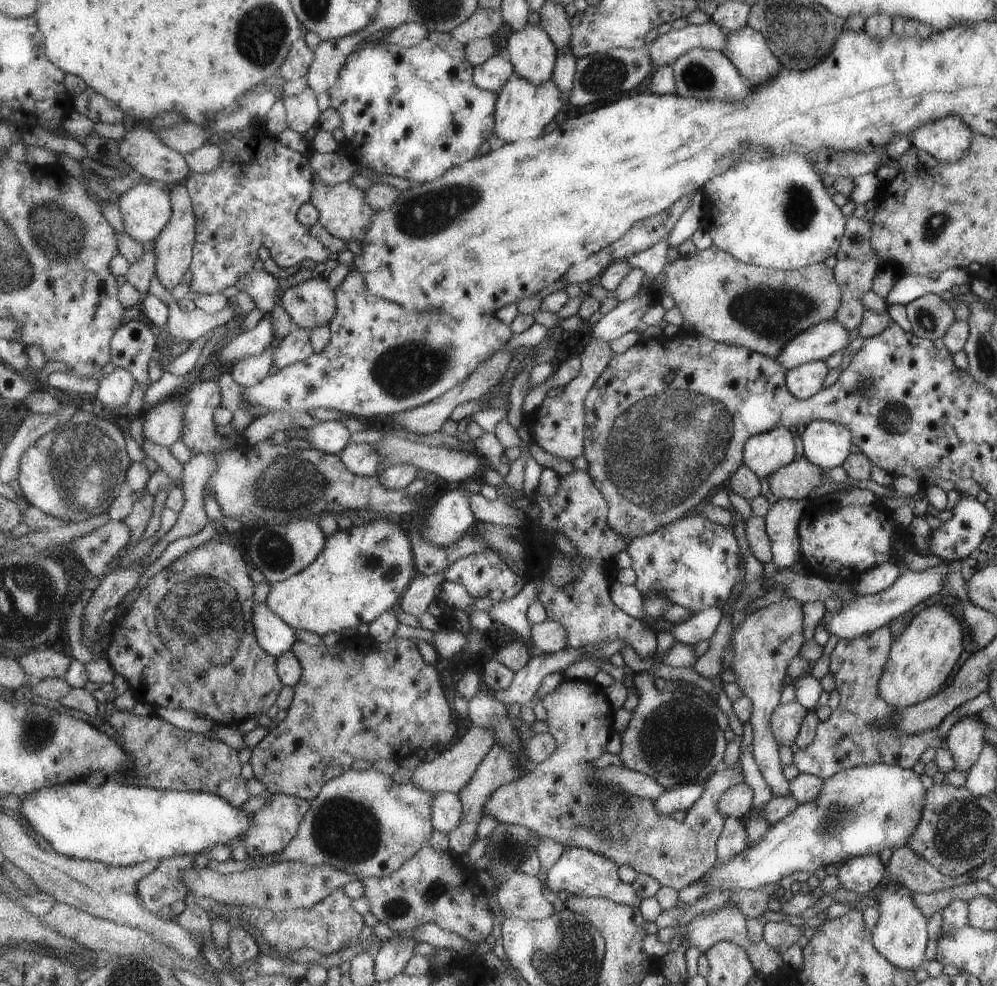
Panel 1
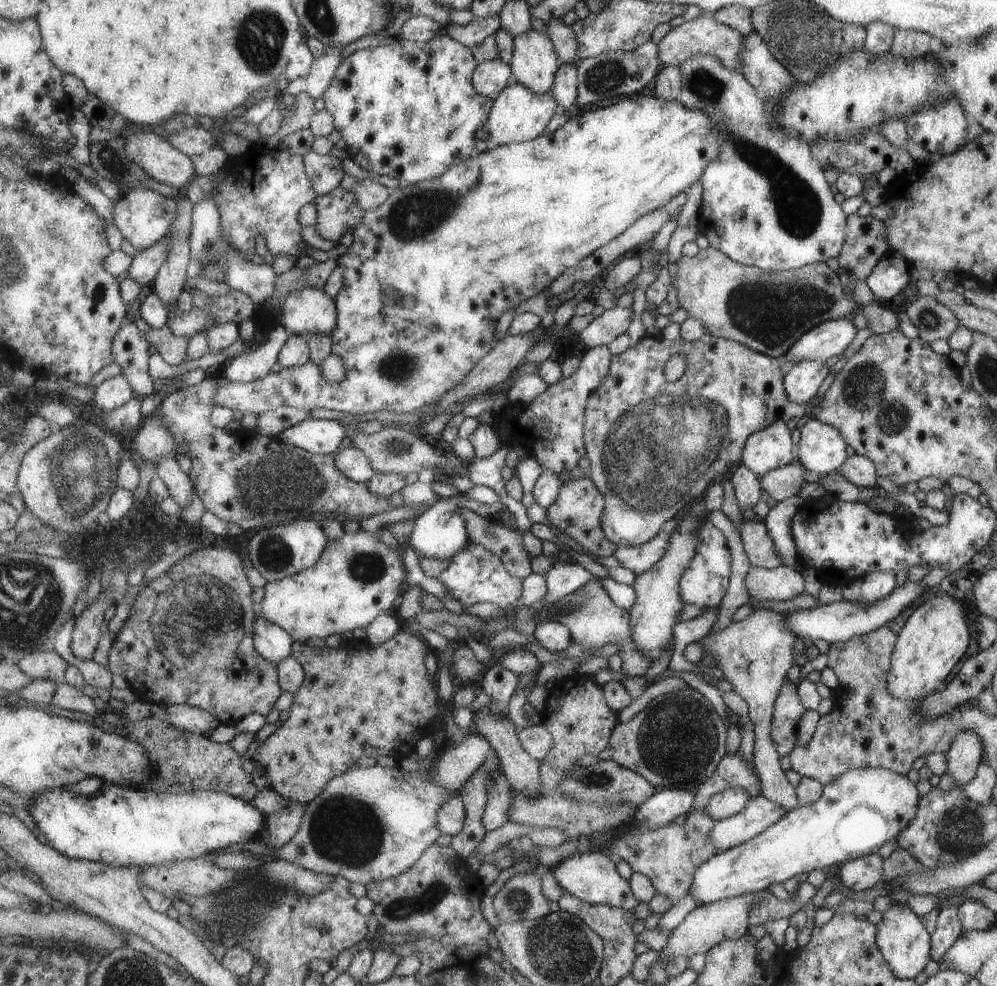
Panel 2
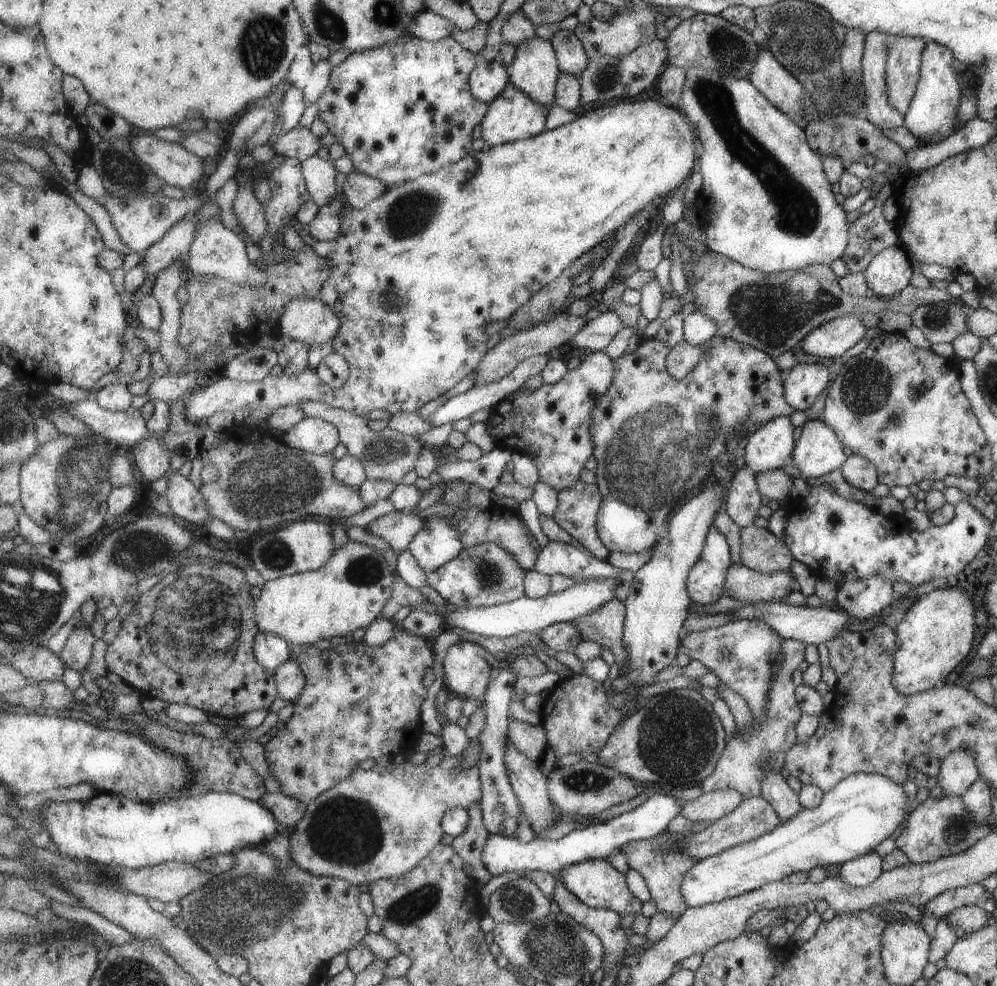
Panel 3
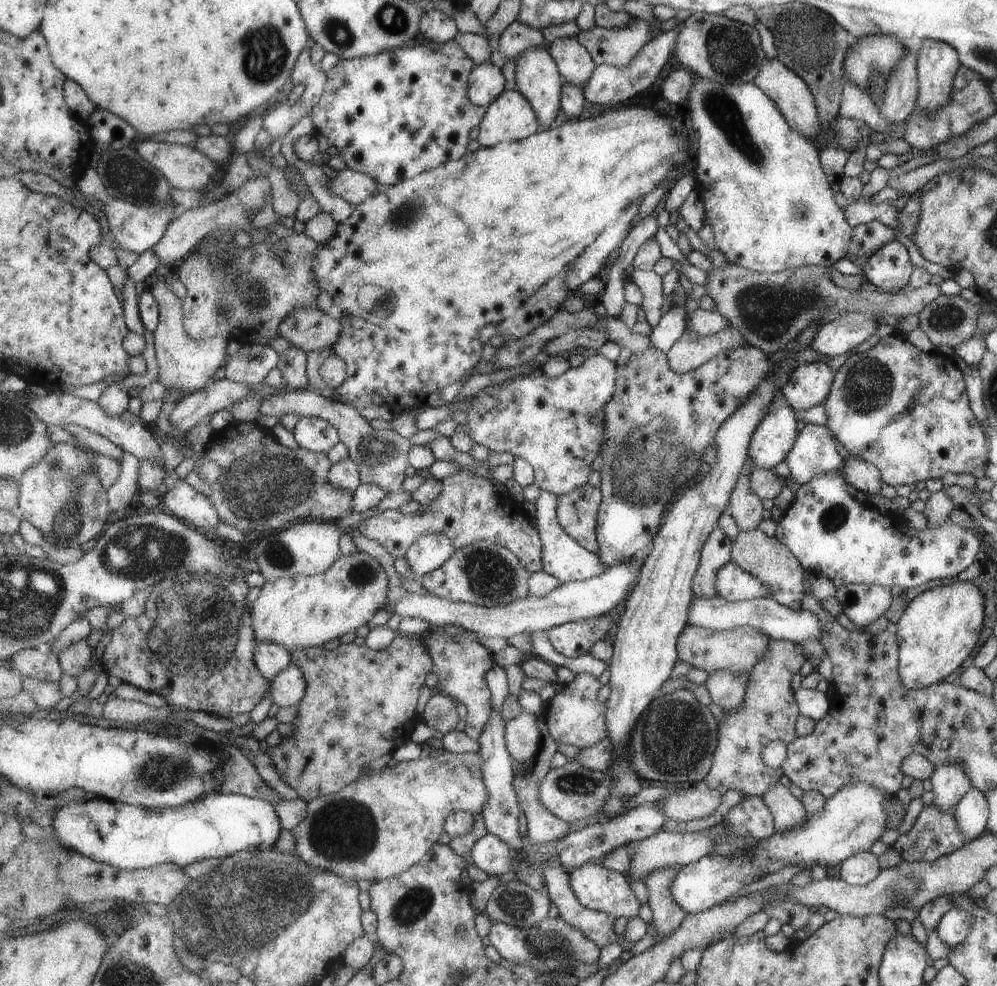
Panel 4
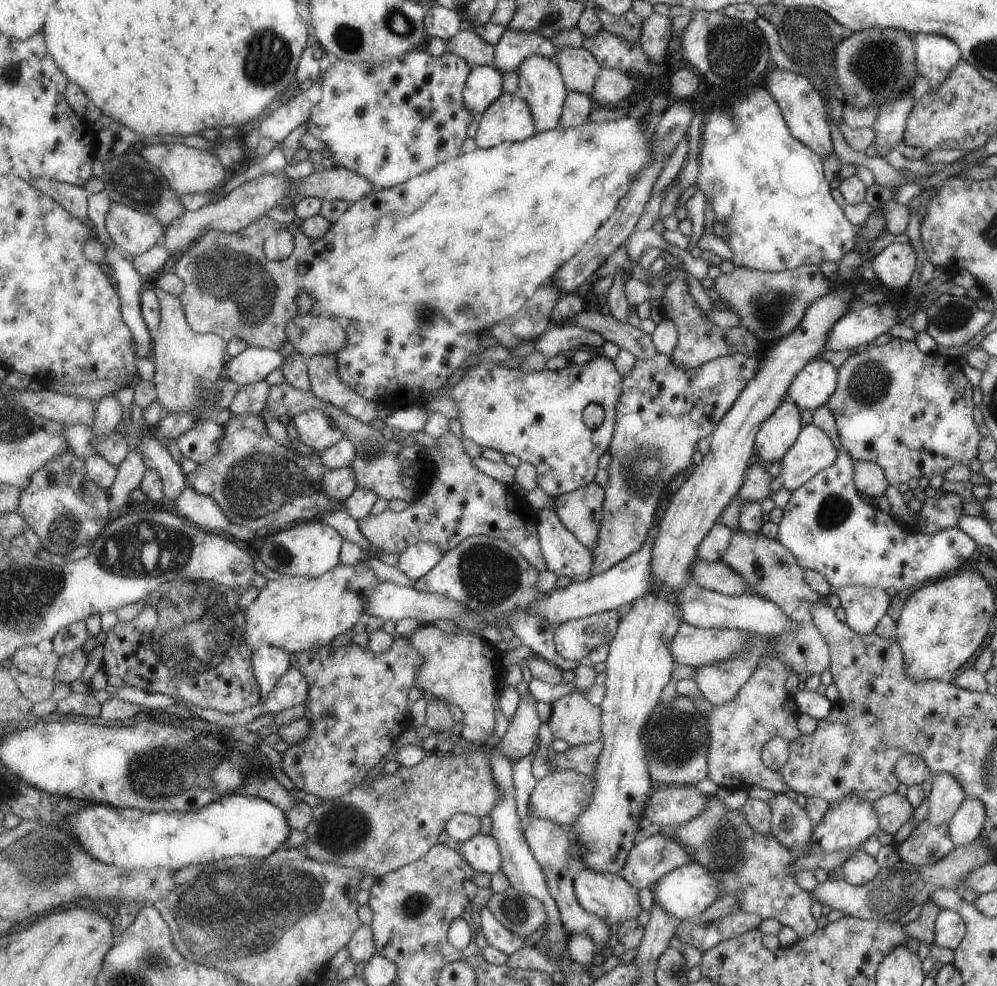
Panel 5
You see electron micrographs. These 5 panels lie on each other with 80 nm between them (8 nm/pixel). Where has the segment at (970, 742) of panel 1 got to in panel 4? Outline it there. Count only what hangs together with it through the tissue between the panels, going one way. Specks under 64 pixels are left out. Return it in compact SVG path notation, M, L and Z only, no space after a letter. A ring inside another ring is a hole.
M959 763L940 764L930 776L934 799L932 803L942 811L955 808L970 786L969 777Z

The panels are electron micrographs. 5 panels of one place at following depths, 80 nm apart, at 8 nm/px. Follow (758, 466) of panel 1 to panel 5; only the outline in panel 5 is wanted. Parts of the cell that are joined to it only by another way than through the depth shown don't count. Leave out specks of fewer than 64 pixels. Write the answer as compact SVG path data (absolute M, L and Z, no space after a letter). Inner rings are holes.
M786 398L759 427L754 438L754 459L763 464L781 460L798 438L799 430L799 407Z

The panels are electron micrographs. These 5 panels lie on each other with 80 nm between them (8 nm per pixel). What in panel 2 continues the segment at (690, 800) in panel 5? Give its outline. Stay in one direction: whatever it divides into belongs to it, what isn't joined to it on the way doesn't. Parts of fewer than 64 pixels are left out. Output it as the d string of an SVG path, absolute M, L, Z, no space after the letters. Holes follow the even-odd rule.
M731 787L715 794L706 806L706 811L711 818L720 821L739 814L750 798L744 788Z

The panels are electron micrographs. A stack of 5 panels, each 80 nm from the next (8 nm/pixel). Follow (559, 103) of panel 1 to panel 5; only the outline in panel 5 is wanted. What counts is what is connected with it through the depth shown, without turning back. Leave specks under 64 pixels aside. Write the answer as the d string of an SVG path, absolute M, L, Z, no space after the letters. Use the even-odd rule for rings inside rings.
M519 92L503 93L484 112L474 139L477 146L488 149L505 141L515 142L529 139L537 132L538 129L536 128L536 122L530 104Z

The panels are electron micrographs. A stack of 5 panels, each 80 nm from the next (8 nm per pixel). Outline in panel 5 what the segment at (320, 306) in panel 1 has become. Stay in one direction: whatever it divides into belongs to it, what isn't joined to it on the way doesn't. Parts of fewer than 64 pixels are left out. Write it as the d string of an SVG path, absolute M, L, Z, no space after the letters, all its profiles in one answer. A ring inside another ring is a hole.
M297 315L286 328L289 341L307 359L317 355L335 355L349 343L349 333L343 324L324 315Z

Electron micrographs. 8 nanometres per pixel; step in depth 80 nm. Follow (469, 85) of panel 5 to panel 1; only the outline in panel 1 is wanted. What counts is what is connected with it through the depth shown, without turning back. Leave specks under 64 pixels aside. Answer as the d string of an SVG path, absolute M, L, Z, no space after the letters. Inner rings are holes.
M498 53L493 55L487 62L474 68L474 81L479 88L499 94L513 76L517 74L512 60L503 58Z

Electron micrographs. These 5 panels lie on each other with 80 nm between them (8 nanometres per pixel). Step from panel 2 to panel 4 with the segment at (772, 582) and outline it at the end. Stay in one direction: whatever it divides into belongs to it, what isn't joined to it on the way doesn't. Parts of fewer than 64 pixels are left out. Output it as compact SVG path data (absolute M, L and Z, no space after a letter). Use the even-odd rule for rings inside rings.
M735 561L727 563L718 572L716 581L719 596L735 601L746 601L756 598L769 598L770 590L757 577L745 572Z

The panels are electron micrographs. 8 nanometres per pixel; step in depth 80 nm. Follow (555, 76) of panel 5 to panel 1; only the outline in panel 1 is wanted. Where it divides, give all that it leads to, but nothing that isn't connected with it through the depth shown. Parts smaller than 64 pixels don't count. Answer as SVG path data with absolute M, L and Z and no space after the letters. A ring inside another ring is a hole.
M527 24L507 38L507 49L515 65L517 76L525 77L536 85L552 78L558 45L540 24Z

